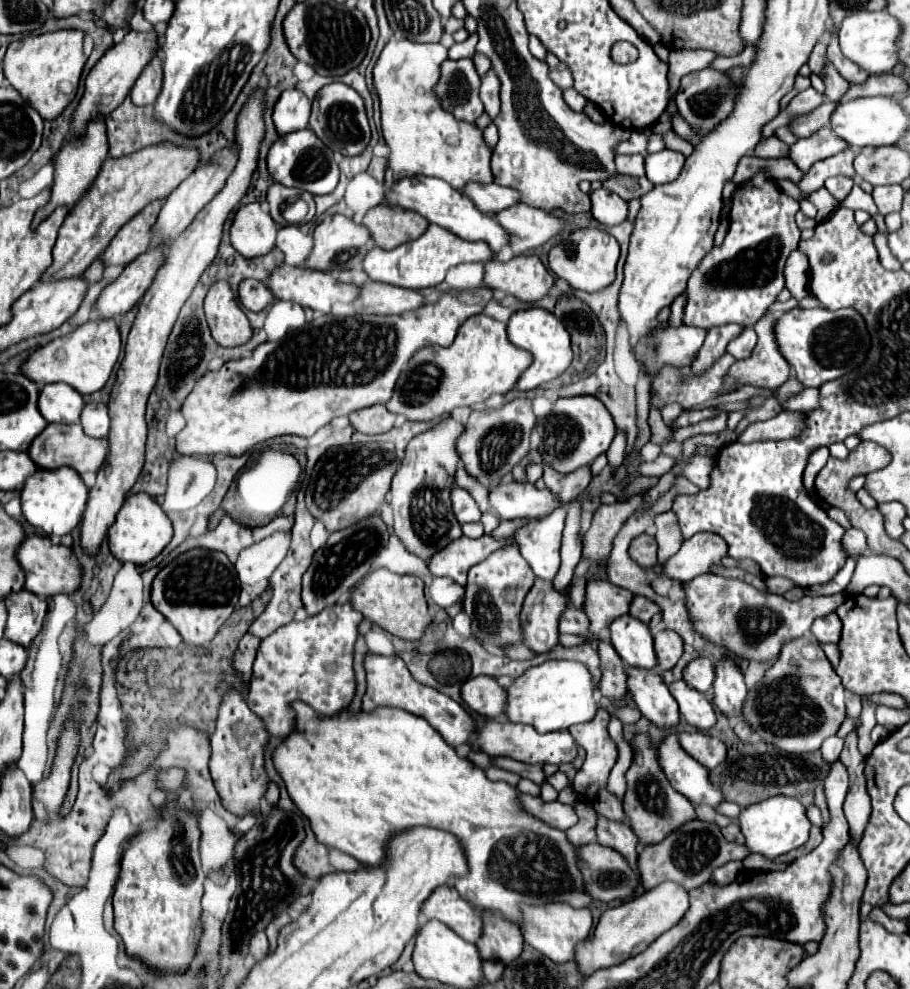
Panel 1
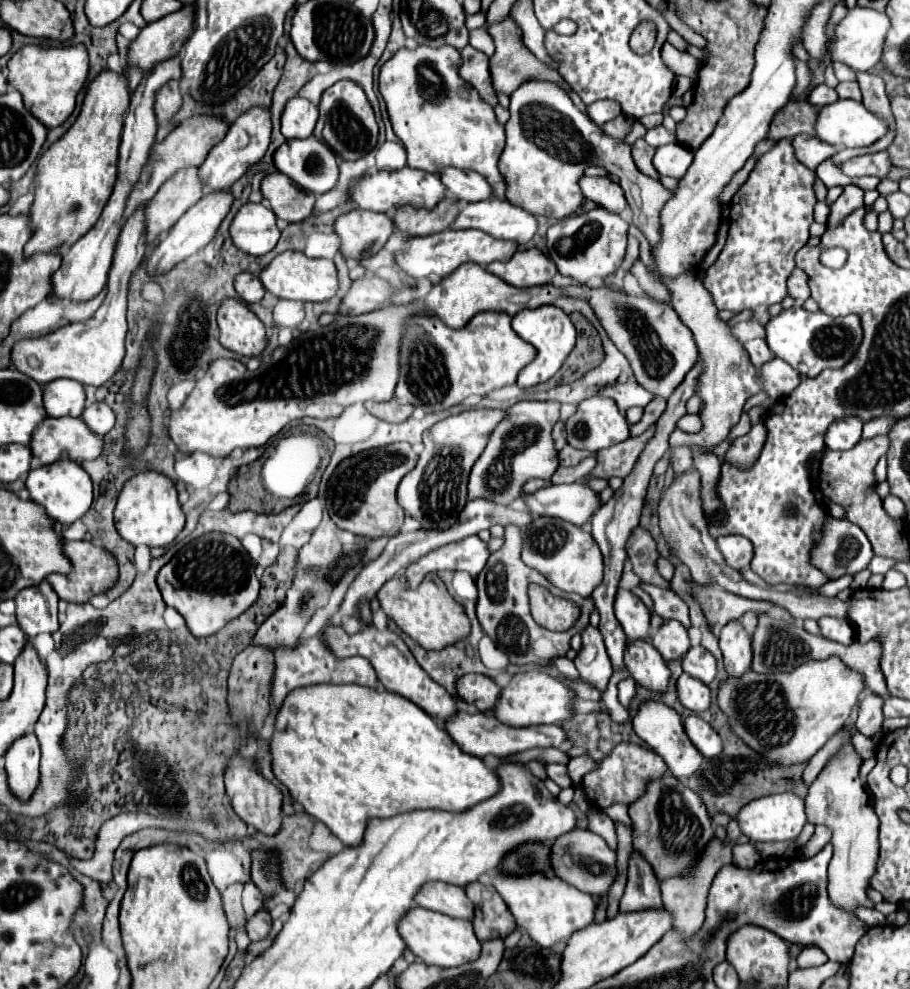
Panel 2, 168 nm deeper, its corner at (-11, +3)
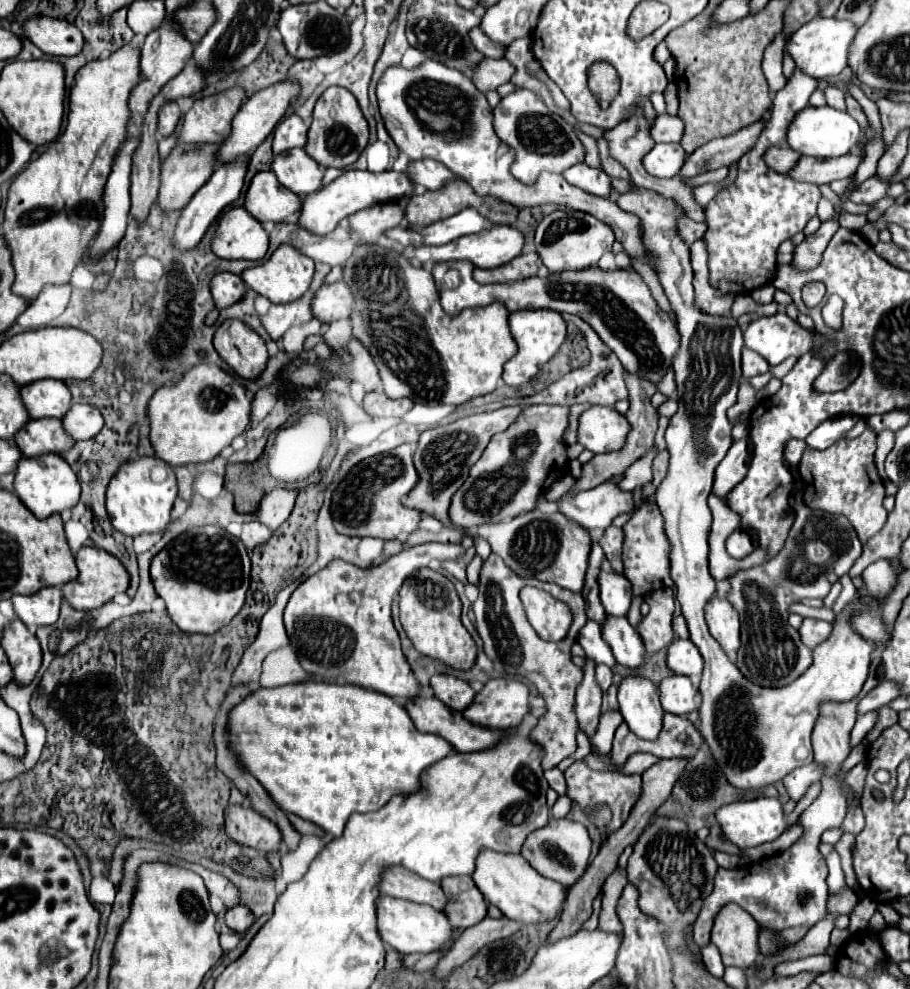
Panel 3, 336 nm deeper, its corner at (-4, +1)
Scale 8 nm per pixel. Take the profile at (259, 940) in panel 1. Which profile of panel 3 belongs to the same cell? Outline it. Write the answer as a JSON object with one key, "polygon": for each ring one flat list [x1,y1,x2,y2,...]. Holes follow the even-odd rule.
{"polygon":[[237,904,225,912,225,924,235,932,245,932,255,922,251,910,243,904]]}

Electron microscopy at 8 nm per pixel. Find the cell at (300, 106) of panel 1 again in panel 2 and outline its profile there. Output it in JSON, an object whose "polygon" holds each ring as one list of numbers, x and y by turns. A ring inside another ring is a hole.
{"polygon":[[294,96,286,102,282,112,282,134,286,138,308,138,318,120,318,106,310,100]]}

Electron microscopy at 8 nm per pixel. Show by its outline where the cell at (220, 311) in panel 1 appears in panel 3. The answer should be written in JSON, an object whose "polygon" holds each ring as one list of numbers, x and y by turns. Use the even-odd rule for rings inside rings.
{"polygon":[[231,320,227,332,215,332,215,350,233,372,245,380,257,380,267,368,267,348,259,334,239,320]]}

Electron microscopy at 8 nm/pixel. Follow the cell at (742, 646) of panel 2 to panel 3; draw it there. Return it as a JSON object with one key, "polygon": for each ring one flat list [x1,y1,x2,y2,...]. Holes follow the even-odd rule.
{"polygon":[[713,596,705,610,711,636,721,644,725,652,739,650,739,614,729,600]]}

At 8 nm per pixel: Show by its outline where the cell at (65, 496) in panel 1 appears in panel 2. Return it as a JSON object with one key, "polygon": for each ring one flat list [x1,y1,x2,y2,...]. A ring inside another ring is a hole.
{"polygon":[[62,460,58,464,48,464,30,470,26,478,26,488,30,492,30,500,40,504,46,510,48,518,64,526,80,520,90,510,92,504,92,480,78,462,70,462,70,460]]}

